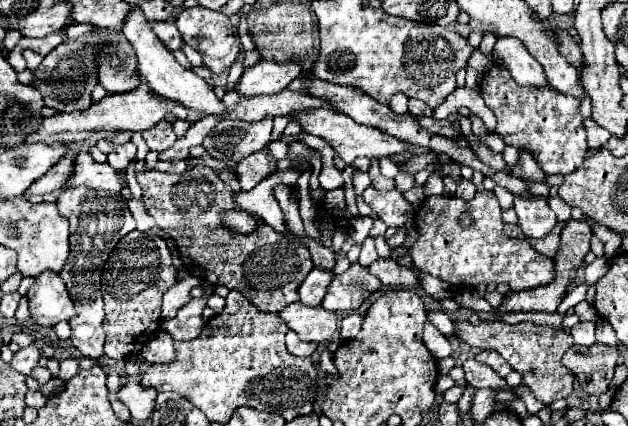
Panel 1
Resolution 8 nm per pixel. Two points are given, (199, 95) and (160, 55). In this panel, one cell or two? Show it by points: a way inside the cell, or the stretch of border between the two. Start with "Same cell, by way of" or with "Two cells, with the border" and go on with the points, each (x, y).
Same cell, by way of (177, 78)

